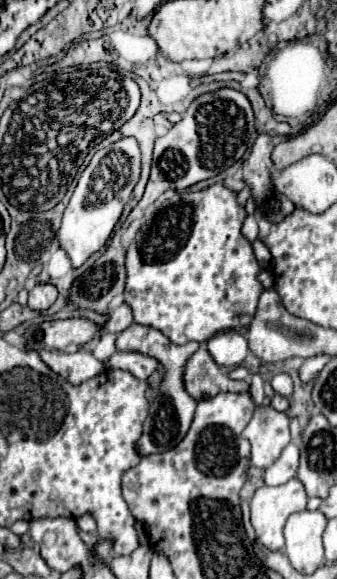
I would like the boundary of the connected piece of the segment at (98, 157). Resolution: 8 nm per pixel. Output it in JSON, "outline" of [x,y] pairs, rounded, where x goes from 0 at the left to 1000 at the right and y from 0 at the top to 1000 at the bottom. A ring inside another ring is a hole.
{"outline":[[[362,237],[326,254],[303,254],[279,264],[249,292],[220,337],[190,364],[184,389],[172,396],[178,427],[208,440],[214,461],[237,461],[273,437],[303,430],[326,413],[374,344],[386,340],[404,313],[415,309],[415,254],[398,237]]]}

